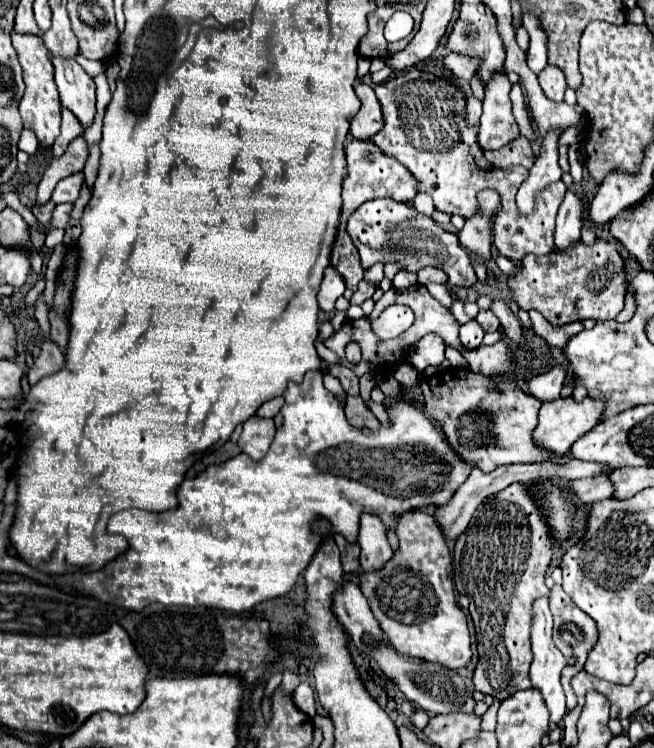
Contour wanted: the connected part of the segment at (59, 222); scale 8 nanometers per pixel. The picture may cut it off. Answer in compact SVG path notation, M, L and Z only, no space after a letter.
M58 204L52 214L52 228L66 228L70 212L72 212L72 204Z

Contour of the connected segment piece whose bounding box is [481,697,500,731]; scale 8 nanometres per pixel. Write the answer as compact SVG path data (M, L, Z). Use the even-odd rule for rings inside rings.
M493 697L493 704L487 709L486 713L482 716L481 730L483 731L494 731L496 728L496 716L498 707L500 705L499 700Z

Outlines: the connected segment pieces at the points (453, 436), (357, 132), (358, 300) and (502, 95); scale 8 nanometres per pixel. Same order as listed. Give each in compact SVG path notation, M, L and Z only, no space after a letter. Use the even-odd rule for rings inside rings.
M448 368L422 380L420 390L426 414L440 426L454 452L466 462L474 462L478 470L492 472L506 464L554 460L552 452L532 442L532 430L542 404L528 396L514 380L490 380L466 368Z
M358 84L356 86L356 96L362 102L362 108L350 122L350 134L356 140L368 140L372 138L380 128L382 128L382 110L380 102L372 90L370 84Z
M364 280L358 284L358 290L352 294L352 298L350 298L350 304L362 304L364 300L368 300L368 298L372 298L372 294L374 294L374 290L376 288L372 288L370 284L366 284Z
M504 72L496 74L486 86L484 112L478 132L478 142L486 142L484 148L500 150L520 136L520 128L512 114L510 88L512 84L504 76Z

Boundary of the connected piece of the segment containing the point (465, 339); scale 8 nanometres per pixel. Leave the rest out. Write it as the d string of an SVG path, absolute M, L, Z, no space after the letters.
M476 320L462 324L462 328L460 328L460 342L462 344L466 344L468 348L474 348L474 346L482 344L482 338L484 338L484 330Z

